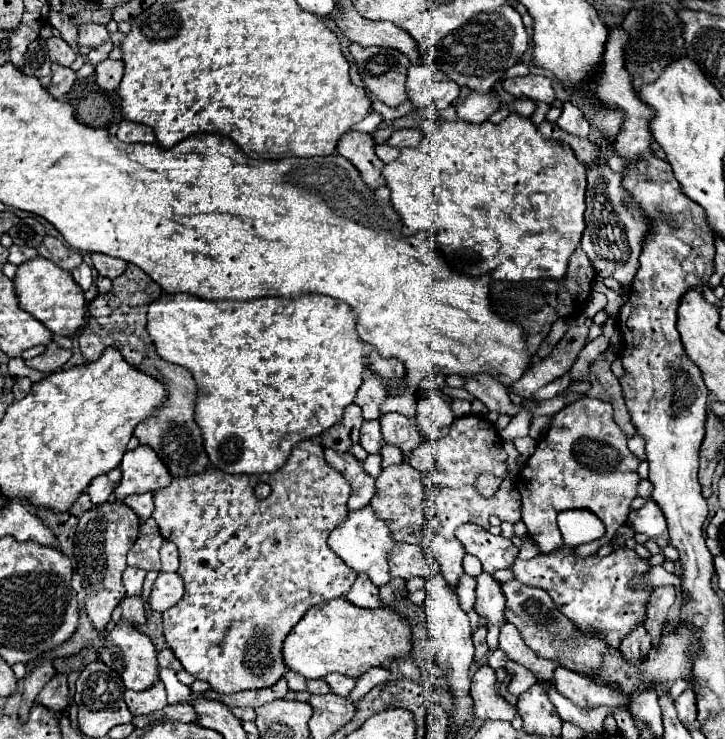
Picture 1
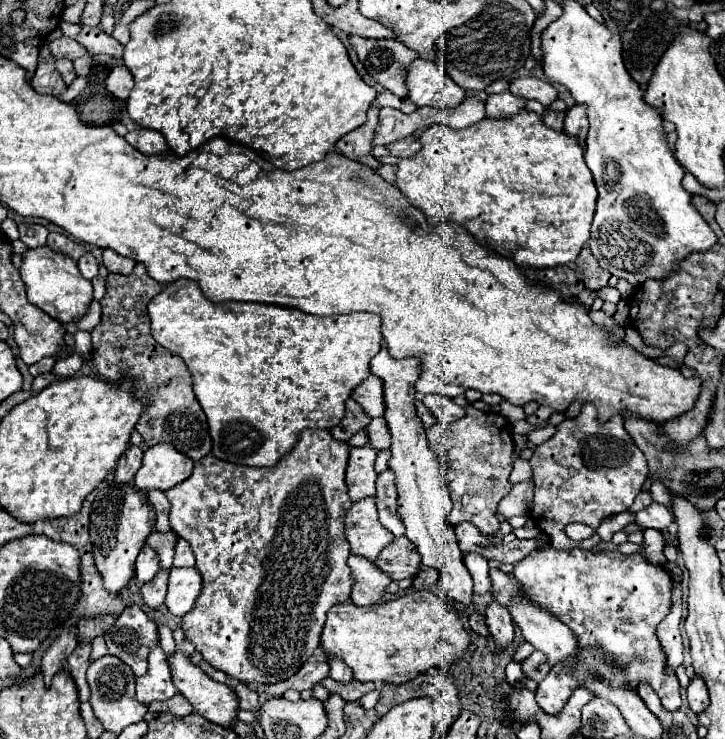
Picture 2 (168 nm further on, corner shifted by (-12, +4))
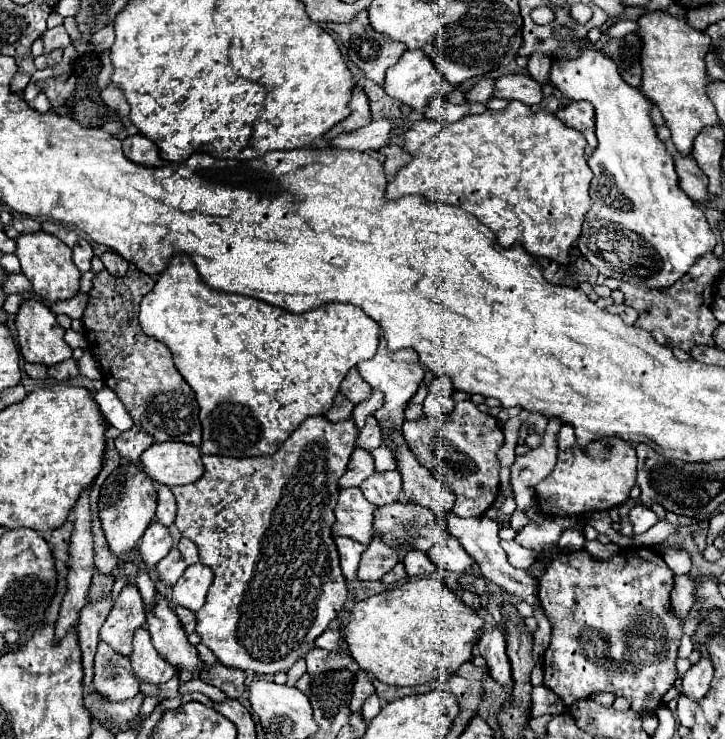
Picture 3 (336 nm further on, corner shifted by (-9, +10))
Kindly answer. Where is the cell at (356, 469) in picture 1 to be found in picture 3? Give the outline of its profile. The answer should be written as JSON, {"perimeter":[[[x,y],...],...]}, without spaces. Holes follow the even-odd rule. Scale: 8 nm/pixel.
{"perimeter":[[[355,447],[353,449],[353,455],[351,455],[351,461],[347,465],[347,471],[339,479],[339,487],[343,487],[343,489],[345,487],[359,487],[373,473],[375,473],[375,467],[373,467],[371,453],[365,451],[365,449]]]}

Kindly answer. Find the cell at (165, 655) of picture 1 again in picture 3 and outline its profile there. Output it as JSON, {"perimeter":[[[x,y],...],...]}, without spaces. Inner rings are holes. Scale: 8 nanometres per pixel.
{"perimeter":[[[175,607],[175,613],[177,613],[177,617],[181,621],[181,627],[185,629],[185,633],[191,635],[195,631],[195,615],[189,609],[185,609],[185,607]]]}

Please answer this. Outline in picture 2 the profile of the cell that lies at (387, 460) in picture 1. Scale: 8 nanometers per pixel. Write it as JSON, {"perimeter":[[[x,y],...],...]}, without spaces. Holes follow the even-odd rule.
{"perimeter":[[[382,347],[380,353],[370,361],[370,371],[384,383],[384,419],[392,435],[390,469],[396,473],[398,517],[406,527],[404,535],[416,545],[422,563],[438,571],[438,585],[446,596],[458,605],[468,607],[472,603],[472,577],[462,563],[462,551],[456,543],[456,535],[446,523],[446,515],[452,505],[450,495],[442,481],[440,463],[436,463],[436,455],[432,455],[432,449],[428,447],[424,427],[414,409],[414,385],[420,377],[420,367],[422,363],[416,357],[406,357],[400,361],[392,359],[386,347]]]}

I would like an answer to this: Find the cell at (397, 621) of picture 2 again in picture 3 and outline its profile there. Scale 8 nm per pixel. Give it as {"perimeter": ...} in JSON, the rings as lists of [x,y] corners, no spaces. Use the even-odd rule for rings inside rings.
{"perimeter":[[[425,577],[355,603],[341,633],[351,657],[363,671],[389,685],[419,685],[451,675],[469,661],[481,627],[483,619],[445,583]]]}

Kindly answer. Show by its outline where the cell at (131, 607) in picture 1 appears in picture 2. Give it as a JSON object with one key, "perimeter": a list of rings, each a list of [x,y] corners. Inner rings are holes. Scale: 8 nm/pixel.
{"perimeter":[[[160,569],[150,583],[142,585],[142,599],[148,607],[154,609],[164,603],[168,593],[168,575],[170,575],[170,569]]]}

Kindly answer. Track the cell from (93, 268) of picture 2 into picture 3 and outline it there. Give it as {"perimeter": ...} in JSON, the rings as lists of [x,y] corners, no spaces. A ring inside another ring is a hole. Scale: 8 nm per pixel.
{"perimeter":[[[79,239],[79,243],[73,247],[73,261],[79,267],[79,271],[89,271],[91,259],[93,259],[93,249],[91,249],[89,241]]]}

